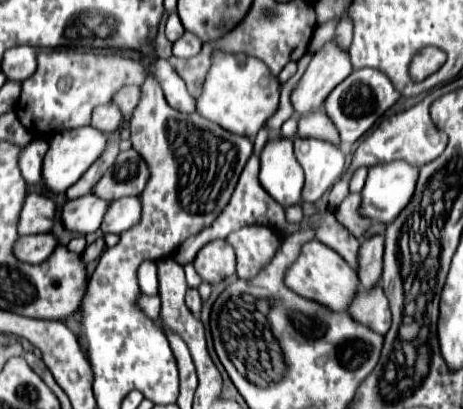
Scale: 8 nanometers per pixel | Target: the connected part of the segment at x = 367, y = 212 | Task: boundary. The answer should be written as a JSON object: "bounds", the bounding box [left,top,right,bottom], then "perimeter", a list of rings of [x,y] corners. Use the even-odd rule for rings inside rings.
{"bounds":[358,160,418,224],"perimeter":[[[404,160],[370,166],[368,180],[362,190],[362,204],[358,210],[360,216],[366,216],[366,218],[382,222],[382,224],[390,224],[402,212],[402,208],[410,202],[414,188],[416,188],[416,180],[418,180],[418,168],[410,166]]]}

